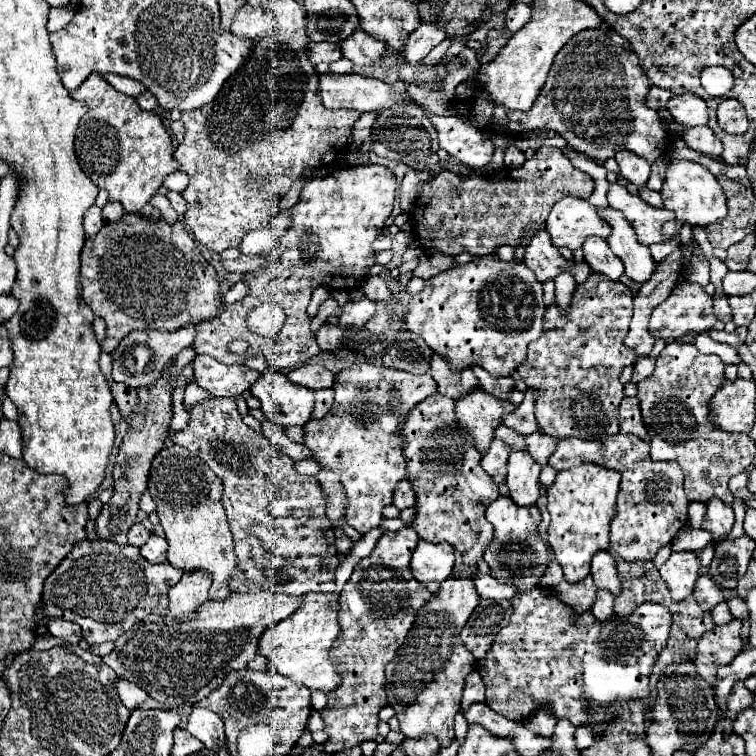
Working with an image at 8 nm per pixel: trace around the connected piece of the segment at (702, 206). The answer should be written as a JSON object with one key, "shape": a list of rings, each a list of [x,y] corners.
{"shape":[[[689,161],[671,163],[665,175],[661,197],[663,197],[665,209],[673,211],[679,221],[689,225],[707,227],[727,215],[725,195],[723,195],[723,189],[719,187],[717,177],[711,175],[711,171],[699,163],[689,163]]]}

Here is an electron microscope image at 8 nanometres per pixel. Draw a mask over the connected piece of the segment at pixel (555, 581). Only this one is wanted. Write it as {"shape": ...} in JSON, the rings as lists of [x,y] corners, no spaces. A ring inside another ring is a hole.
{"shape":[[[555,558],[552,559],[548,569],[543,576],[543,586],[549,588],[555,588],[563,579],[562,567],[556,561]]]}

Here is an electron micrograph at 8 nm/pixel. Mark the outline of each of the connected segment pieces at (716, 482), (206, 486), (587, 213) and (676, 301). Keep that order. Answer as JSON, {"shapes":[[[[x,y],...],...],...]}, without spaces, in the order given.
{"shapes":[[[[669,343],[657,357],[655,371],[637,383],[637,397],[641,401],[643,423],[651,435],[651,459],[653,461],[677,461],[685,473],[685,493],[689,501],[707,503],[711,497],[719,497],[723,503],[733,503],[733,493],[727,483],[733,475],[745,471],[755,459],[755,441],[743,433],[725,433],[709,421],[707,403],[723,383],[723,361],[717,355],[703,355],[693,345]]],[[[169,445],[165,449],[161,449],[157,453],[157,457],[153,459],[153,467],[151,467],[151,475],[149,475],[149,493],[157,505],[157,515],[161,519],[161,525],[165,529],[165,537],[169,541],[167,547],[167,561],[181,569],[181,571],[207,571],[211,573],[213,585],[211,585],[211,597],[215,601],[223,601],[231,589],[227,587],[227,579],[231,577],[231,573],[235,571],[235,543],[229,531],[229,523],[227,523],[227,515],[221,503],[223,497],[223,485],[221,481],[213,475],[213,471],[195,455],[191,455],[187,449],[179,447],[179,445]]],[[[571,195],[553,205],[545,223],[553,245],[571,251],[579,249],[589,235],[599,235],[603,239],[611,235],[611,225],[597,215],[597,209],[585,199],[575,199]]],[[[681,281],[675,285],[671,295],[659,307],[655,307],[649,319],[649,329],[657,339],[675,341],[689,331],[699,331],[699,333],[709,331],[713,329],[715,323],[717,323],[717,317],[713,315],[713,297],[701,285],[691,281]]]]}

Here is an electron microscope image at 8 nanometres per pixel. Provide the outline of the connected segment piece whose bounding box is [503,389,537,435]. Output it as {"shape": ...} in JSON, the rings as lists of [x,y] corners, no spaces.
{"shape":[[[529,389],[525,393],[525,399],[521,405],[517,405],[517,409],[513,413],[503,415],[503,425],[517,431],[519,435],[529,435],[537,431],[537,421],[535,421],[535,413],[533,413],[533,403],[535,403],[535,391]]]}

